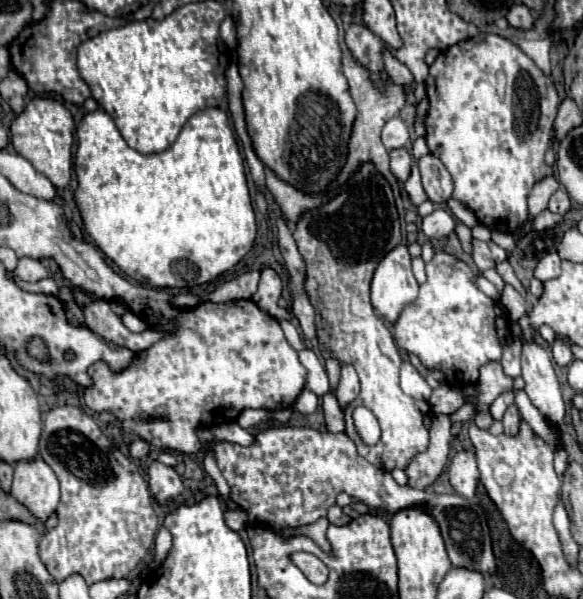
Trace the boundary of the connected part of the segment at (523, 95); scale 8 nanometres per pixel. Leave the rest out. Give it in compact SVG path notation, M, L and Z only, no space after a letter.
M477 34L443 50L431 64L425 86L429 98L425 140L429 152L437 154L453 174L453 198L471 208L477 220L489 230L513 234L527 218L529 190L535 182L553 174L553 168L545 164L545 152L553 136L553 120L559 106L553 82L507 38L497 34Z

